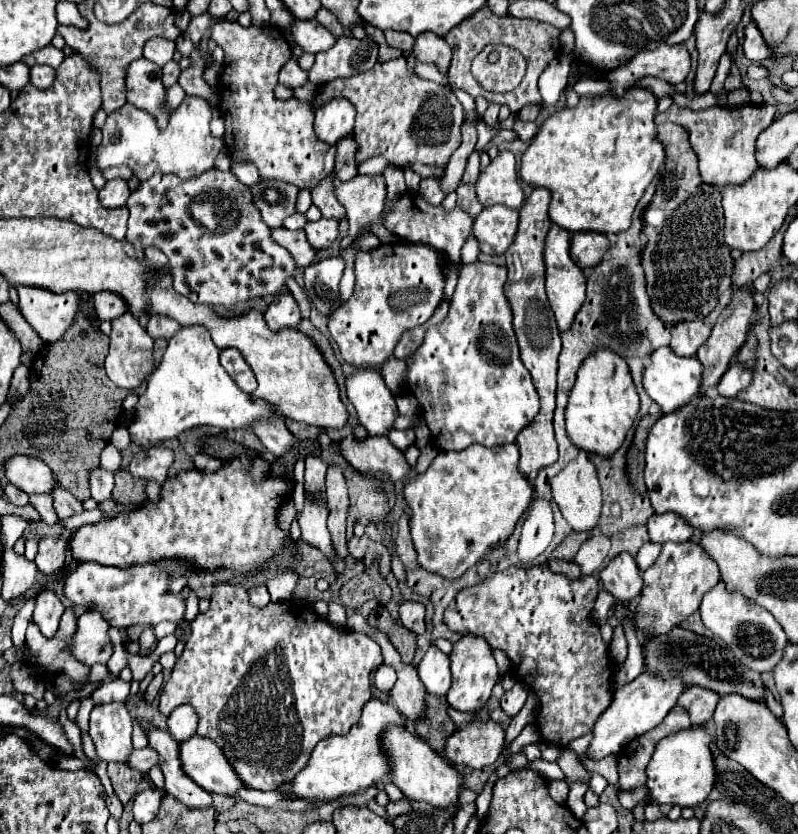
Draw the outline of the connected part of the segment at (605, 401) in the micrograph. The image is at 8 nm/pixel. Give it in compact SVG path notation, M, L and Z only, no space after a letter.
M611 348L593 350L587 356L587 360L581 362L575 386L569 394L565 418L571 442L585 452L611 456L611 452L615 452L625 440L629 428L637 418L637 412L639 412L639 394L633 384L627 362Z

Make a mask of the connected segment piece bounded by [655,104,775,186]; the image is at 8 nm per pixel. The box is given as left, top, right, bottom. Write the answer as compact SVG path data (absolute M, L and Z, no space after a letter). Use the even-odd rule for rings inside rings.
M745 104L741 108L713 106L707 110L691 110L681 106L671 106L669 110L655 116L655 122L675 122L687 128L691 148L699 158L699 172L707 184L743 184L757 168L755 160L755 140L761 130L765 130L775 120L775 106L771 104Z

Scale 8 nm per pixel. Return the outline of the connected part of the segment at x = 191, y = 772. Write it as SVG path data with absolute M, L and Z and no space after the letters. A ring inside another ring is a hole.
M197 734L187 742L181 742L181 764L187 776L211 794L235 796L239 790L247 788L223 756L221 748L213 740Z

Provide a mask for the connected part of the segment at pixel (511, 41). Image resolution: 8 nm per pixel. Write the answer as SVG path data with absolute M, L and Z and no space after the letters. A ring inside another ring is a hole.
M483 8L483 12L471 16L471 20L465 20L465 24L459 24L459 28L453 28L449 32L449 38L445 34L445 42L449 42L449 46L453 48L453 60L451 60L451 68L449 68L449 74L447 74L449 82L453 86L457 86L459 90L471 94L473 98L483 96L489 102L507 104L511 108L511 112L517 114L523 106L541 102L541 96L539 96L539 90L537 90L537 78L549 66L549 62L557 58L557 54L559 54L559 48L557 48L559 34L561 34L561 30L557 30L551 24L543 24L543 22L527 20L527 18L519 20L519 18L513 18L513 16L503 16L501 18L501 16L495 16L489 8ZM487 44L505 44L505 46L511 46L511 48L519 50L525 56L525 60L527 60L527 76L521 80L521 84L517 86L515 92L505 92L505 94L487 92L471 76L471 62L481 52L481 48L487 46Z

